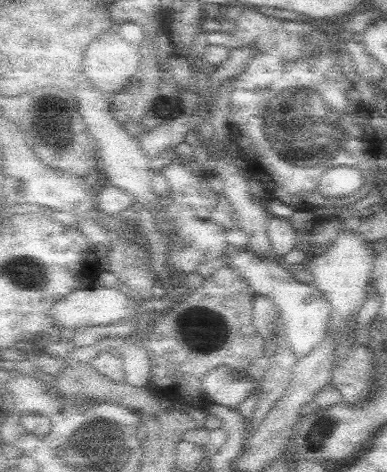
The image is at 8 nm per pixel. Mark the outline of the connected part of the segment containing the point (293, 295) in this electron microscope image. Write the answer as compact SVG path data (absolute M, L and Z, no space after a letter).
M242 250L236 256L221 259L217 264L230 266L242 272L246 282L252 287L252 290L264 298L272 299L281 312L284 320L284 330L286 330L286 339L296 358L304 358L310 354L311 350L320 344L328 332L328 323L332 315L332 306L326 300L324 292L318 288L309 278L298 276L291 272L280 257L268 256L260 257L252 250Z

